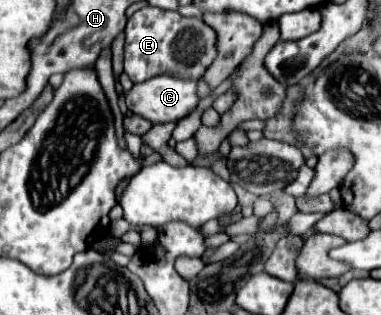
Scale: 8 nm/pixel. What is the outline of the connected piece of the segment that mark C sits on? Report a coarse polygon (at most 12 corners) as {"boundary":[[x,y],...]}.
{"boundary":[[159,75],[133,85],[127,107],[153,123],[201,103],[197,79]]}

